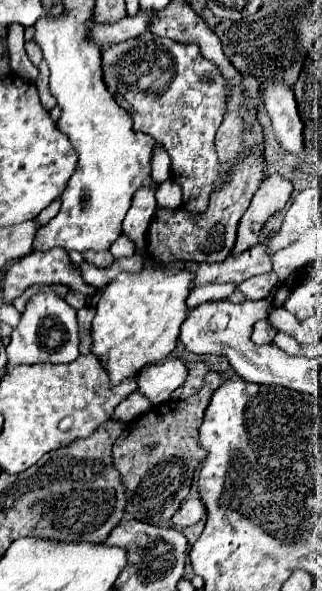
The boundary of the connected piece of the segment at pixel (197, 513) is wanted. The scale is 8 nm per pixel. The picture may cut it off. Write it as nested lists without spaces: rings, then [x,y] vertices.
[[[184,500],[180,510],[172,516],[172,524],[176,526],[192,526],[206,516],[206,506],[202,500]]]

